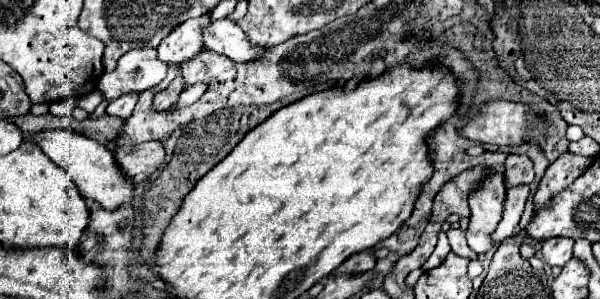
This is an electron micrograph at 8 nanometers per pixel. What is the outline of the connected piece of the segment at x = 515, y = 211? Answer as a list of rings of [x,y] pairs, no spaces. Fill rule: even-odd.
[[[517,185],[517,187],[511,187],[507,191],[505,213],[503,213],[503,219],[501,219],[499,227],[493,233],[493,239],[497,243],[501,243],[505,237],[515,233],[515,229],[519,225],[519,219],[523,215],[523,207],[525,207],[527,197],[529,197],[529,185]]]

